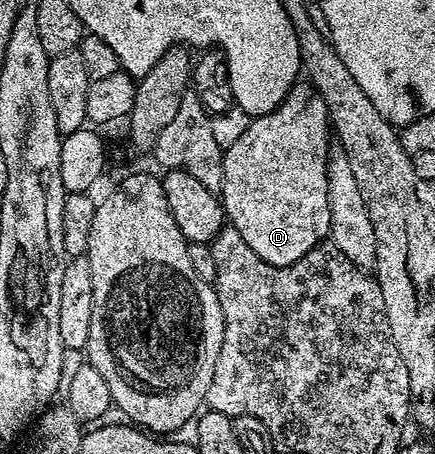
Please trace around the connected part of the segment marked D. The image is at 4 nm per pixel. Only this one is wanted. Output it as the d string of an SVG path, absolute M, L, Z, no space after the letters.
M297 82L274 111L247 123L236 141L224 148L224 177L218 195L227 223L242 234L246 246L262 262L290 266L325 243L330 233L326 102L311 84Z

